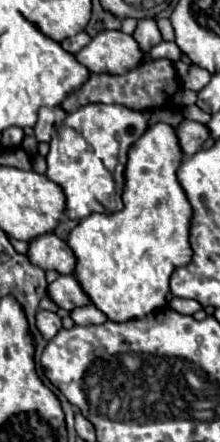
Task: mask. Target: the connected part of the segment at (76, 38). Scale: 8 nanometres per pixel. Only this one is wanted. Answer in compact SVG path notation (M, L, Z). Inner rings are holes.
M81 31L79 35L73 35L73 37L69 37L69 39L65 39L65 41L61 41L61 47L65 49L65 51L69 51L69 53L79 53L87 43L91 41L91 37L85 33L85 31Z

